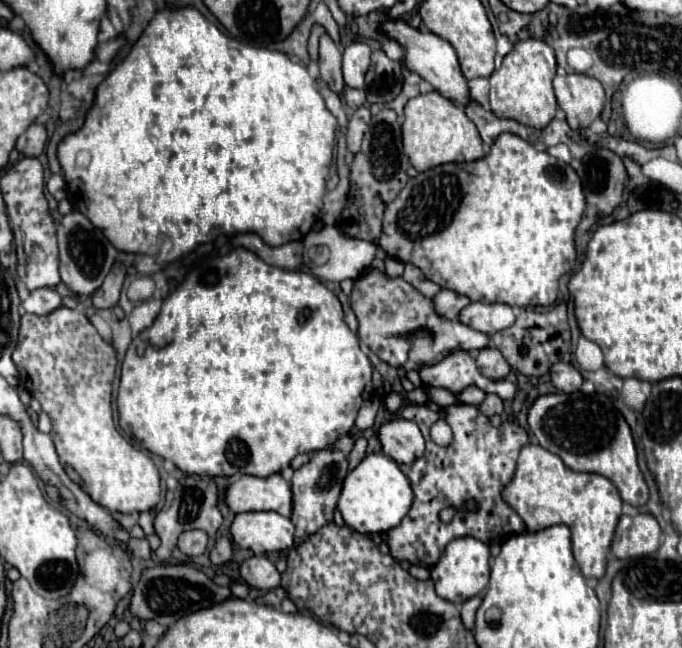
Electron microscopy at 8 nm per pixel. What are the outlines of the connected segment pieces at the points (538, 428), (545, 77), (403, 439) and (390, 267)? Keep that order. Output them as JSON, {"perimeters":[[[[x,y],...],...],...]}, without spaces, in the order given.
{"perimeters":[[[[582,391],[576,393],[548,393],[540,395],[530,411],[528,425],[538,439],[538,443],[550,453],[558,455],[566,467],[582,473],[598,473],[610,479],[624,503],[642,507],[648,501],[648,487],[638,469],[636,447],[630,433],[628,423],[622,413],[614,407],[614,403],[606,395],[586,395]]],[[[524,39],[514,43],[512,51],[504,57],[502,67],[490,75],[490,107],[500,119],[514,119],[534,129],[544,129],[558,109],[552,79],[556,75],[554,49],[540,39]]],[[[396,417],[380,427],[380,445],[398,465],[412,463],[424,455],[424,437],[416,423]]],[[[386,257],[386,259],[384,259],[384,263],[386,263],[386,275],[388,275],[388,277],[400,277],[400,275],[402,275],[404,265],[402,265],[398,259]]]]}

